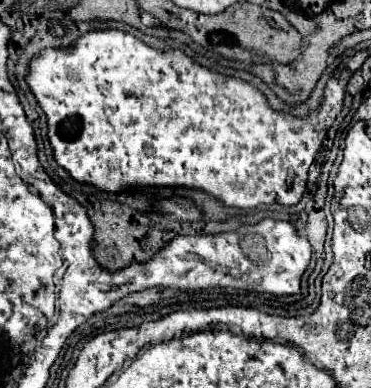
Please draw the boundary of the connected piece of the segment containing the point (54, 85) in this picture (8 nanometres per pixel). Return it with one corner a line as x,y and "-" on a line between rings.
94,30
84,34
78,44
72,48
72,52
62,50
42,50
30,64
30,74
26,78
28,86
32,88
38,104
42,106
46,118
48,118
48,138
54,148
54,156
62,168
70,172
70,176
78,182
92,184
106,192
124,192
128,188
140,188
140,186
190,186
210,192
212,196
220,198
226,206
238,206
238,208
254,208
258,204
298,204
306,190
309,168
318,154
318,148
322,146
322,140
326,138
328,128
334,124
336,116
340,114
344,106
344,90
330,90
324,92
324,102
318,110
312,114
298,118
284,112
274,112
268,108
268,102
260,90
250,86
248,82
242,82
238,78
226,78
222,74
216,74
208,68
202,68
200,64
192,62
186,54
180,50
170,52
158,52
138,38
122,32
122,30

